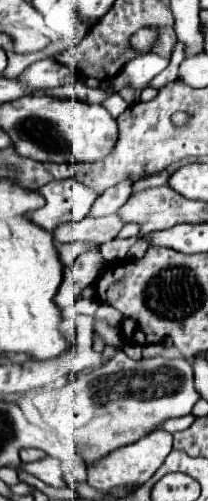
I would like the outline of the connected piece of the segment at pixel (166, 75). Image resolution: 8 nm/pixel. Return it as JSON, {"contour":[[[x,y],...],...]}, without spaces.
{"contour":[[[177,42],[175,52],[173,52],[173,58],[170,59],[170,64],[151,81],[150,86],[158,90],[165,84],[175,81],[178,77],[178,69],[181,60],[183,60],[183,44]]]}

